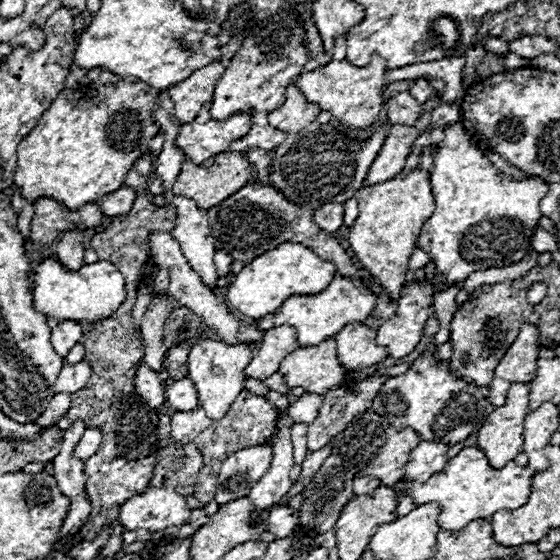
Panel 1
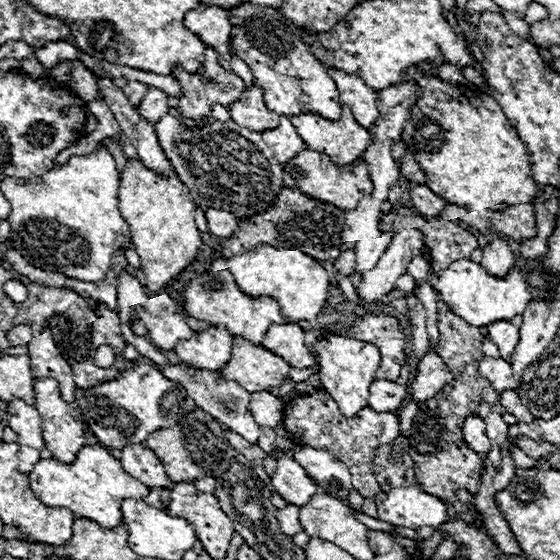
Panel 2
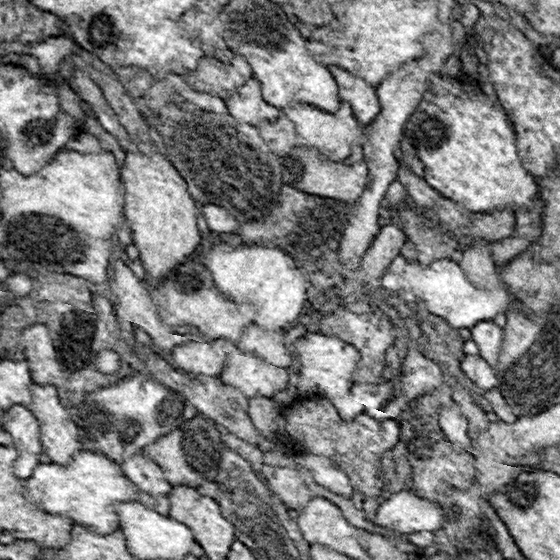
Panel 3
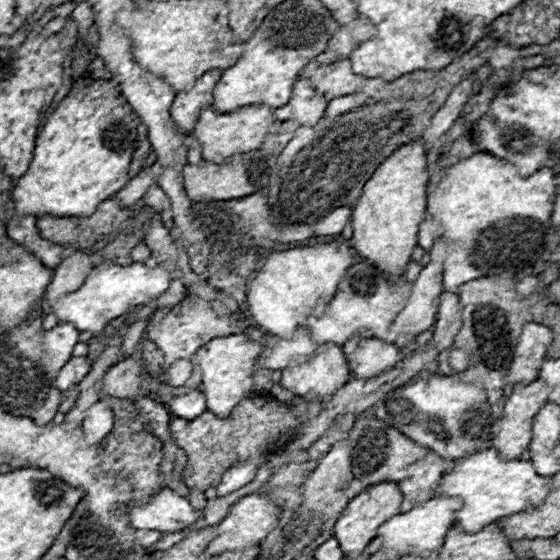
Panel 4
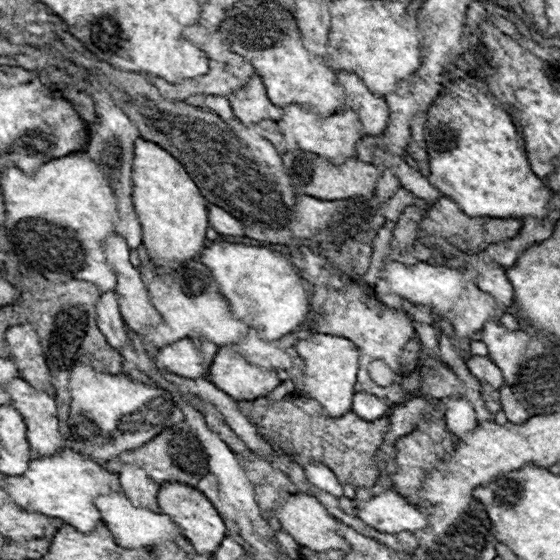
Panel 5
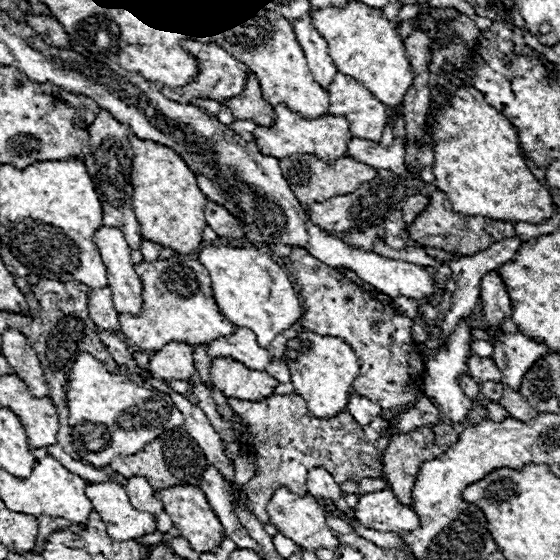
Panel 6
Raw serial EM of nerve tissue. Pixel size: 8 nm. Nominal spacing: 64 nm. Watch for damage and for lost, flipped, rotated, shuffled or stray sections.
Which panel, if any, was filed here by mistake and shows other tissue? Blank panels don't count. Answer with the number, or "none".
none

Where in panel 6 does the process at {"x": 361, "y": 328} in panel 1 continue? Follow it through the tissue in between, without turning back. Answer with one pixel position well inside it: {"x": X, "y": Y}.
{"x": 174, "y": 362}

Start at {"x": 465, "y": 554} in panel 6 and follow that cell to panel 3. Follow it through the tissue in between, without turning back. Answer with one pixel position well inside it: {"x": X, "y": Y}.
{"x": 470, "y": 539}

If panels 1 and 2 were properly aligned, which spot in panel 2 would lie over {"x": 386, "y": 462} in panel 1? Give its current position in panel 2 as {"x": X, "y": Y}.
{"x": 182, "y": 459}

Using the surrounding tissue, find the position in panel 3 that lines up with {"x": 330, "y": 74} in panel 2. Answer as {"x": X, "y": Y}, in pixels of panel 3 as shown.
{"x": 330, "y": 69}

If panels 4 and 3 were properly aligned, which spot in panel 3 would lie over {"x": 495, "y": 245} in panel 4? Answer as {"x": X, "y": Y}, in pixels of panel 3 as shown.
{"x": 55, "y": 243}

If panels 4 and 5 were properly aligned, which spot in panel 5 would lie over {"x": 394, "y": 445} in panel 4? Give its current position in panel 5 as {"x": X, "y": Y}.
{"x": 165, "y": 445}

